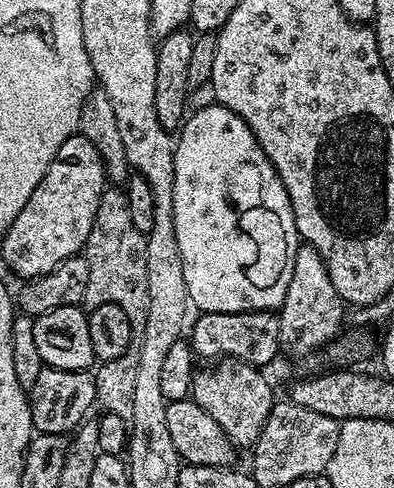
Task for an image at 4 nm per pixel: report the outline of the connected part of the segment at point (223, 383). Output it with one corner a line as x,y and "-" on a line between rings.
218,362
206,369
195,371
192,398
239,449
249,449
260,438
264,424
272,406
276,403
276,395
270,389
261,367
241,362

